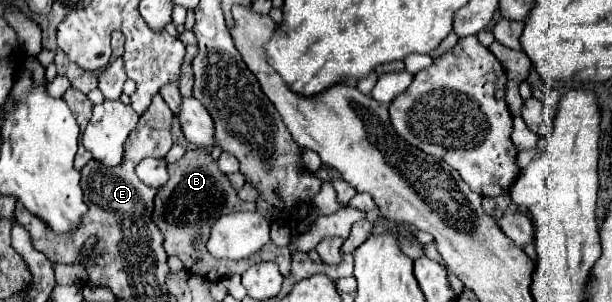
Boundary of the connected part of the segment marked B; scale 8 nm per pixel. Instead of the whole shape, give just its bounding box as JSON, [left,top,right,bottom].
[154,148,290,282]

